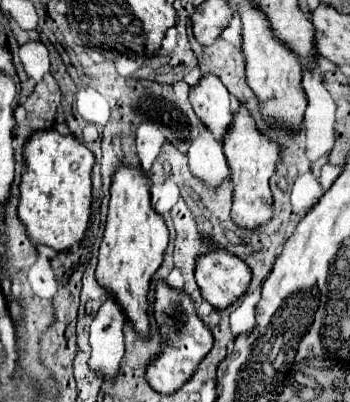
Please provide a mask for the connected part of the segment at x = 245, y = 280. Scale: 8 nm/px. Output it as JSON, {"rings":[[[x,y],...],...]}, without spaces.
{"rings":[[[210,250],[196,264],[196,282],[202,298],[214,310],[224,310],[234,304],[248,290],[250,278],[250,268],[230,252]]]}

